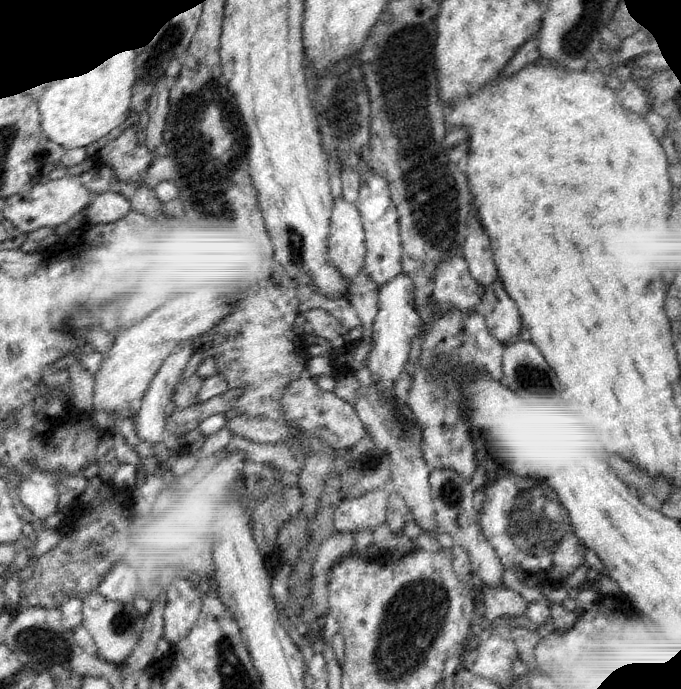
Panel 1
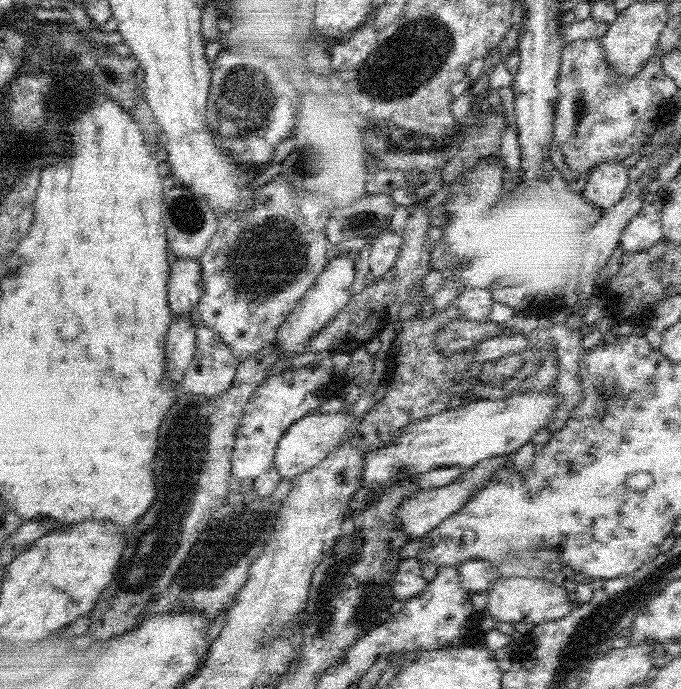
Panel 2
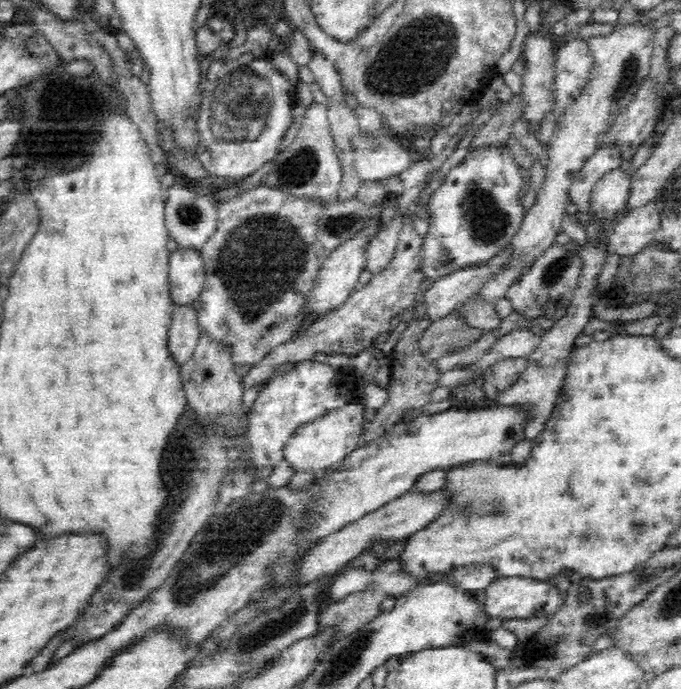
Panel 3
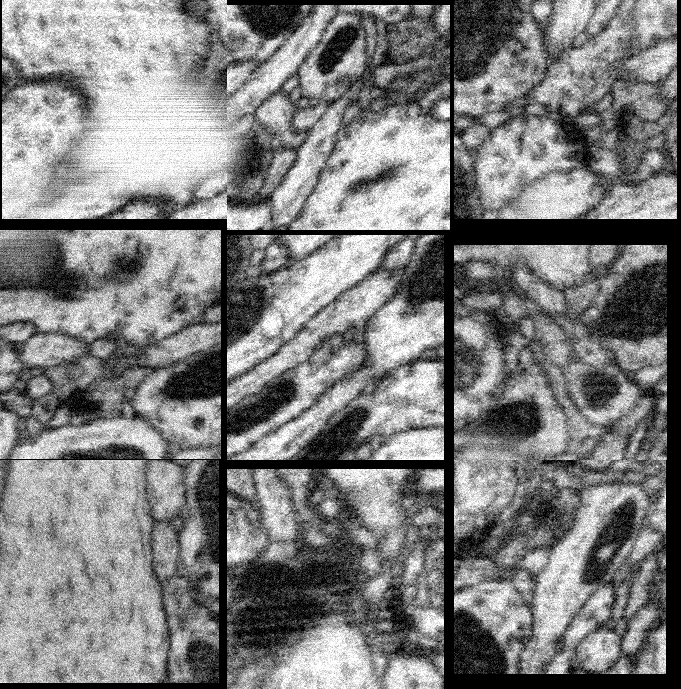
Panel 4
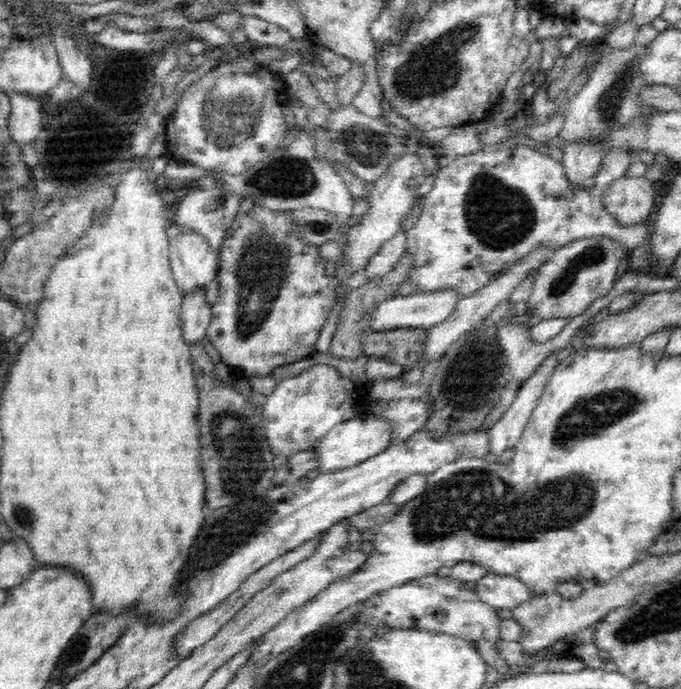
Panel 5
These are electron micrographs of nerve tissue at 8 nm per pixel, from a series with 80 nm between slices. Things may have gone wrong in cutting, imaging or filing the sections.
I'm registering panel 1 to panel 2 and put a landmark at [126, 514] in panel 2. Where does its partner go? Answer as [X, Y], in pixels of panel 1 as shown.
[454, 95]

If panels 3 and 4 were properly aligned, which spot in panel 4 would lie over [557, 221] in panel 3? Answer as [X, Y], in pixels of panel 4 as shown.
[545, 668]

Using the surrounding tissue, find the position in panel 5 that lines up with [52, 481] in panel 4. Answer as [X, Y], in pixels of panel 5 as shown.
[83, 285]

